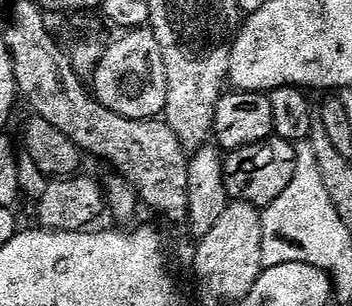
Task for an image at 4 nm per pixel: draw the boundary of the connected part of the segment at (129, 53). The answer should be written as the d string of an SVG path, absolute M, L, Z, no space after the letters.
M149 27L130 29L120 36L118 41L104 46L97 70L91 78L92 92L99 104L115 111L115 115L140 121L160 118L167 103L167 67L163 63L159 39L155 39Z

